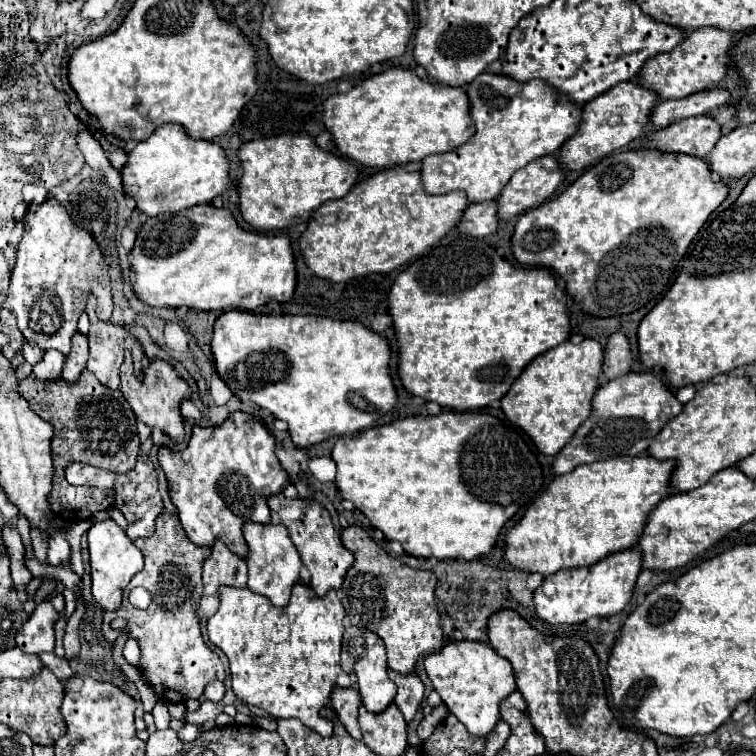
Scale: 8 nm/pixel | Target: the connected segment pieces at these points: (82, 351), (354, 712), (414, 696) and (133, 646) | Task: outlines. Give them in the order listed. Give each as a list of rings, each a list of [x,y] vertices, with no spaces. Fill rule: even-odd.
[[[76,332],[72,338],[72,350],[66,356],[66,362],[62,368],[62,378],[66,382],[78,380],[80,372],[86,368],[86,360],[88,360],[88,336]]]
[[[336,686],[332,690],[332,708],[336,710],[340,722],[354,738],[362,738],[358,728],[358,706],[360,706],[360,696],[354,688]]]
[[[388,670],[388,676],[398,686],[398,694],[396,694],[394,704],[400,708],[404,718],[410,722],[416,716],[418,706],[422,704],[424,684],[422,684],[422,680],[420,680],[420,676],[416,672],[412,672],[412,674],[398,674],[394,670]]]
[[[128,640],[128,644],[124,646],[124,658],[128,664],[132,664],[138,672],[140,672],[140,658],[142,658],[142,652],[140,652],[140,646],[136,640]]]

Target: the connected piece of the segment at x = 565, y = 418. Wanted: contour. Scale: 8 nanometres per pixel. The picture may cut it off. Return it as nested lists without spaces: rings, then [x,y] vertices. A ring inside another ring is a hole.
[[[592,338],[576,346],[572,342],[562,342],[542,356],[536,356],[532,364],[526,366],[522,376],[502,398],[502,410],[510,422],[528,432],[540,452],[554,456],[574,438],[580,424],[590,418],[592,398],[600,388],[602,364],[604,348],[600,342]]]

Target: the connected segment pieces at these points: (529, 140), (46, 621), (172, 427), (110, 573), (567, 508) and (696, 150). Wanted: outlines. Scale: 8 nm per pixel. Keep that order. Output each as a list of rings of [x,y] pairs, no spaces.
[[[484,72],[474,82],[468,84],[468,98],[470,98],[470,114],[476,124],[476,134],[466,144],[436,156],[426,156],[422,160],[422,182],[424,190],[428,194],[448,194],[454,190],[466,192],[470,202],[484,202],[494,200],[500,196],[506,182],[512,178],[512,174],[520,168],[524,168],[528,162],[546,156],[556,154],[562,144],[574,136],[578,124],[582,124],[582,106],[572,100],[560,100],[560,92],[550,86],[544,80],[530,80],[530,82],[518,82],[504,74],[492,74]]]
[[[52,592],[48,598],[36,604],[32,616],[18,628],[16,632],[16,646],[28,654],[52,652],[54,650],[54,624],[60,618],[56,608],[52,606],[52,598],[58,592]]]
[[[124,352],[124,364],[120,368],[120,380],[122,380],[122,392],[128,400],[128,404],[132,406],[134,414],[138,420],[142,420],[144,424],[148,424],[150,428],[160,428],[162,432],[170,434],[174,440],[182,440],[184,438],[184,424],[182,424],[182,416],[180,416],[180,402],[184,398],[190,398],[192,390],[186,384],[186,380],[180,376],[180,372],[168,364],[162,358],[154,358],[150,360],[148,368],[142,372],[142,378],[138,378],[134,374],[134,366],[132,366],[132,356],[130,352]]]
[[[114,520],[94,522],[88,530],[88,546],[90,546],[90,566],[92,566],[92,596],[98,604],[120,604],[122,588],[132,580],[136,572],[144,568],[142,552],[134,546],[134,542],[126,536],[124,530]]]
[[[644,454],[638,458],[616,456],[592,464],[582,464],[568,474],[556,476],[548,490],[528,506],[522,520],[506,534],[506,562],[518,570],[540,572],[542,576],[550,576],[560,568],[592,566],[606,554],[636,546],[638,538],[642,536],[642,530],[646,528],[650,510],[654,510],[654,506],[672,492],[670,478],[674,468],[676,460],[658,460],[654,456]]]
[[[692,116],[690,120],[678,120],[678,124],[670,124],[670,128],[652,132],[648,140],[662,152],[682,152],[698,158],[708,158],[720,136],[722,128],[714,118]]]

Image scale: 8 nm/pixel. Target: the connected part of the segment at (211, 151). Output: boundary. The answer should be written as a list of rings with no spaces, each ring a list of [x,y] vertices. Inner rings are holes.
[[[164,124],[128,152],[122,182],[126,194],[136,200],[138,210],[148,216],[158,216],[158,212],[176,212],[208,204],[228,190],[230,160],[222,146],[208,140],[194,140],[180,124]]]

